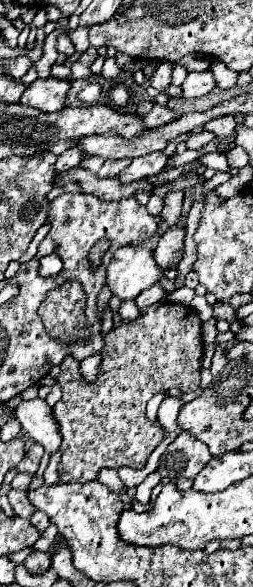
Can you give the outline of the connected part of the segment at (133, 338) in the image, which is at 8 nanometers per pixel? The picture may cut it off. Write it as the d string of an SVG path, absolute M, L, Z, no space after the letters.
M159 303L159 305L155 305L155 307L147 307L147 309L143 309L141 311L141 315L133 321L133 323L121 323L121 325L117 325L111 333L107 333L105 335L105 347L101 349L101 367L99 367L99 377L93 381L93 383L89 383L83 375L81 375L81 365L79 365L79 361L75 359L75 357L65 357L63 359L63 363L61 363L61 373L59 373L59 377L57 377L57 383L61 385L61 389L63 389L63 397L61 397L61 401L53 407L53 417L57 419L57 423L59 423L59 433L61 433L61 437L63 437L63 443L61 443L61 461L59 461L59 479L63 481L63 483L87 483L87 481L91 481L91 479L97 479L97 471L101 469L101 467L113 467L113 469L117 469L117 467L121 467L121 465L129 465L129 467L133 467L133 469L143 469L145 467L145 463L147 463L147 457L151 455L151 451L163 441L163 437L165 437L165 429L159 425L159 423L151 423L147 417L145 417L145 405L147 405L147 401L157 393L157 391L167 391L167 389L173 389L173 387L177 387L177 389L181 389L181 391L197 391L199 389L199 385L201 385L201 377L199 377L199 369L201 369L201 359L203 359L203 341L201 341L201 319L199 319L199 315L191 309L191 307L185 307L185 305L175 305L175 303Z

